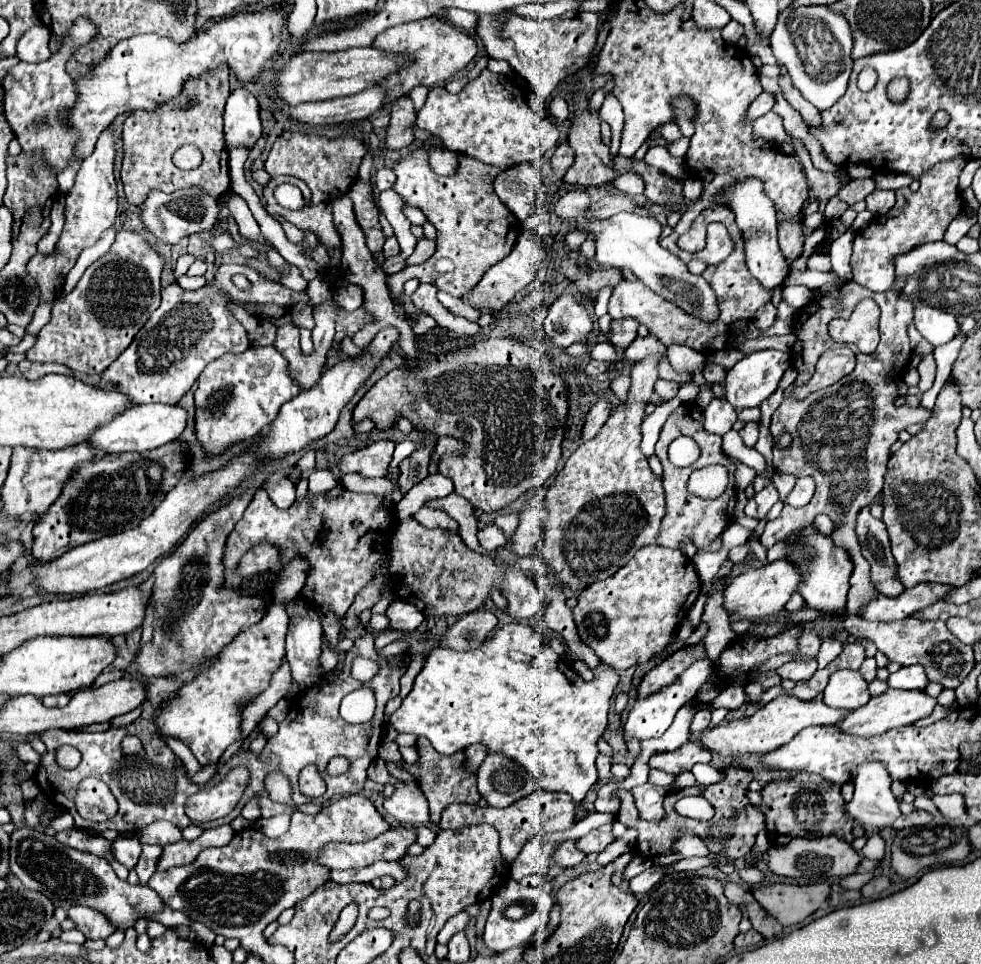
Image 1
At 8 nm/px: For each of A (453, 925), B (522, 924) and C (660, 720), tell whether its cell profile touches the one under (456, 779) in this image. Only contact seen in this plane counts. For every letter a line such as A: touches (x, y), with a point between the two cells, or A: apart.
A: apart
B: apart
C: apart

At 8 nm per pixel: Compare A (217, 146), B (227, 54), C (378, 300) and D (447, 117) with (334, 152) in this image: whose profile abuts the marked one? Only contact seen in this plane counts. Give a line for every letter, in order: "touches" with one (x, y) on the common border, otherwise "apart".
A: apart
B: apart
C: touches (339, 197)
D: apart

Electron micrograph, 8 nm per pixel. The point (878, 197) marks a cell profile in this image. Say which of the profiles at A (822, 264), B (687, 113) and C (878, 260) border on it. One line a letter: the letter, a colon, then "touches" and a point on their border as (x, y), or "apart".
A: apart
B: apart
C: touches (892, 206)

